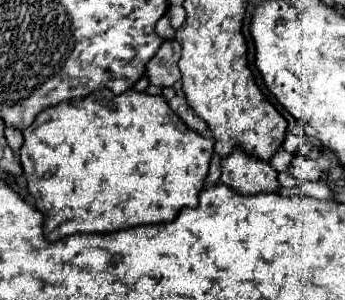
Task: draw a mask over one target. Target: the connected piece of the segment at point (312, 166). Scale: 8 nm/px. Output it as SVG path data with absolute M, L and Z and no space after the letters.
M295 154L291 164L289 164L289 172L299 178L299 180L319 180L321 178L321 166L317 160L311 160L307 156Z

